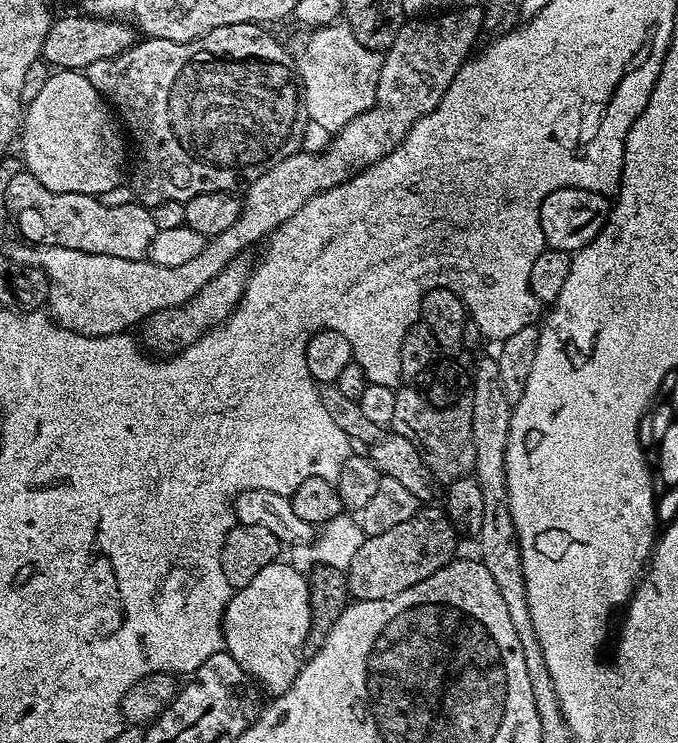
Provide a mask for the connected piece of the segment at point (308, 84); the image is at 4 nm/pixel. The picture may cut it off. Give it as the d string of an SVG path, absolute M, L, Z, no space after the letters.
M344 20L313 29L309 34L308 38L298 35L288 46L301 79L305 117L335 134L348 121L376 104L383 55L362 46Z

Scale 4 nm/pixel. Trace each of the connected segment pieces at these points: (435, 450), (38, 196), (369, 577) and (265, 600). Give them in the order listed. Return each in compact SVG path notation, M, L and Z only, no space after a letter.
M415 387L396 388L394 398L394 418L391 431L406 438L418 451L422 462L437 481L447 482L469 475L474 469L474 430L472 410L467 403L452 402L447 406L434 404L423 391L415 392Z
M21 170L10 178L6 194L2 198L3 207L8 209L9 217L14 221L14 228L20 231L19 239L33 246L66 246L66 250L82 250L86 254L106 254L123 260L143 260L149 255L157 231L151 211L139 202L126 206L102 206L100 199L86 194L66 194L46 190L34 174Z
M432 506L421 507L416 515L399 526L364 539L346 571L348 594L353 601L394 598L394 594L418 586L418 582L452 563L457 555L458 533L439 507L428 507Z
M277 562L266 566L262 570L258 570L258 574L254 574L254 578L250 578L250 582L246 582L244 588L237 588L233 591L232 595L228 598L228 604L224 608L224 614L222 617L222 648L223 651L228 652L234 658L234 662L238 662L238 666L242 666L242 670L247 676L251 676L253 681L265 693L271 694L273 697L278 697L283 694L286 689L294 682L296 673L300 671L300 666L302 663L302 657L300 654L300 647L302 642L306 638L306 634L310 630L310 622L312 621L312 615L310 614L310 590L308 589L308 578L303 572L292 568L291 564L288 562Z

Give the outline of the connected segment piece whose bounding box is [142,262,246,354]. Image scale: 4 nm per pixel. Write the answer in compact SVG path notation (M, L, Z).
M240 262L227 264L217 276L206 282L206 286L202 286L200 293L194 298L190 298L177 308L167 308L148 317L142 328L143 347L156 354L175 354L183 348L189 348L199 336L228 319L233 308L239 304L245 287L246 268L243 268Z

